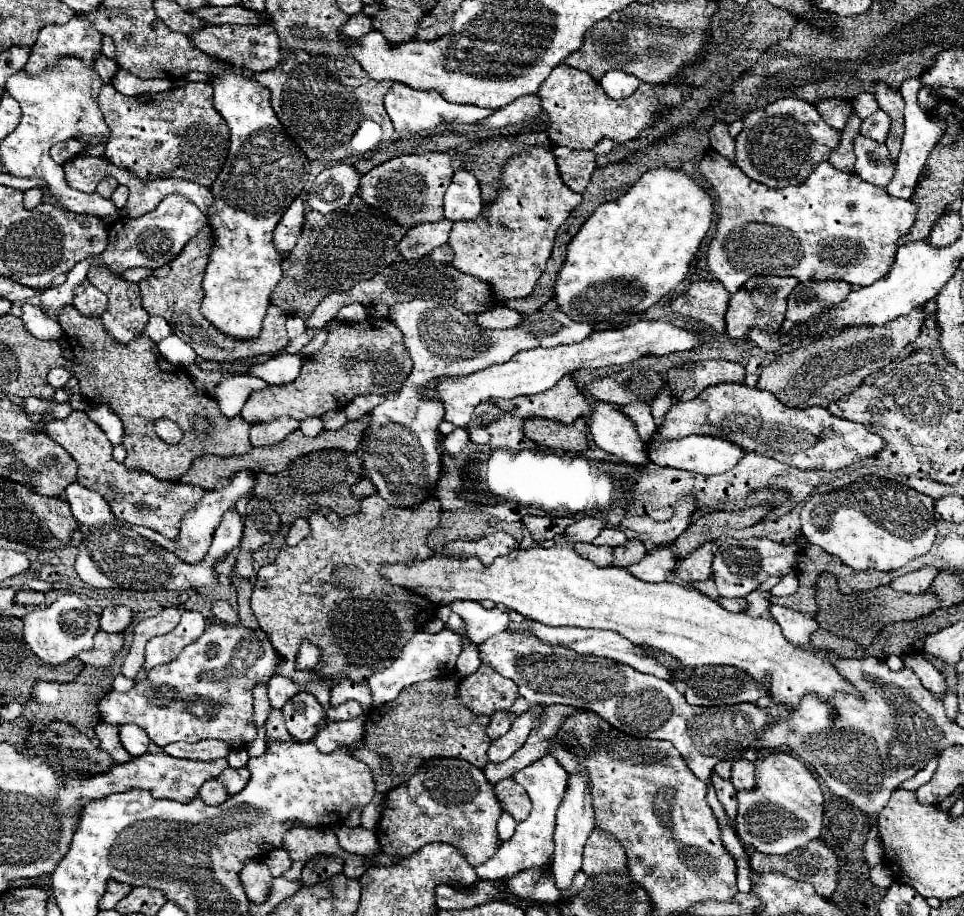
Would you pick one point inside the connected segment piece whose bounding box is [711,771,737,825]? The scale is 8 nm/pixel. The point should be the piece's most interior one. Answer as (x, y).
(724, 788)

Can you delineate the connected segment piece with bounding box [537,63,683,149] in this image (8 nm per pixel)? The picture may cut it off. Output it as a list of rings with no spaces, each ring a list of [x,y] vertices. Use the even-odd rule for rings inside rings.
[[[561,63],[557,69],[553,69],[551,77],[545,83],[541,83],[537,97],[541,99],[541,107],[549,115],[549,139],[551,139],[551,143],[563,145],[569,149],[593,149],[597,145],[597,141],[601,141],[603,137],[607,137],[615,143],[627,143],[627,141],[635,139],[645,127],[653,125],[659,119],[659,113],[663,109],[679,105],[679,101],[683,101],[683,95],[675,85],[649,85],[649,83],[641,83],[633,95],[615,101],[615,99],[609,99],[605,95],[601,85],[597,81],[593,81],[593,77],[589,77],[587,73],[581,73],[579,69],[573,69],[565,63]]]

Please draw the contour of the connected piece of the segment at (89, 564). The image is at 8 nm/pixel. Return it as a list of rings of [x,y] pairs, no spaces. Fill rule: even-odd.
[[[71,483],[65,489],[67,503],[71,505],[71,513],[81,529],[83,541],[77,547],[79,555],[75,561],[75,571],[81,581],[91,587],[105,589],[105,587],[123,587],[123,589],[137,589],[137,591],[153,591],[153,589],[171,589],[171,591],[187,591],[197,587],[215,587],[217,579],[213,567],[219,559],[223,559],[233,547],[238,547],[244,531],[244,522],[237,509],[231,509],[223,515],[221,523],[213,533],[213,543],[203,561],[195,565],[187,565],[185,561],[173,557],[173,553],[165,551],[157,543],[137,535],[131,527],[123,527],[119,519],[115,519],[109,503],[95,491]]]

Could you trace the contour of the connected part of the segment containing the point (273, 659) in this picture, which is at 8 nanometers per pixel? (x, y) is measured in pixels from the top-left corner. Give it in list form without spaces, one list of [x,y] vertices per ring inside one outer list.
[[[183,611],[177,629],[147,643],[145,669],[149,675],[127,693],[115,689],[105,693],[97,709],[107,723],[139,725],[159,747],[173,741],[197,743],[203,739],[221,739],[231,747],[245,747],[257,737],[251,691],[255,685],[265,685],[279,663],[279,653],[261,629],[253,631],[241,625],[209,625],[205,629],[205,617],[199,611]]]

